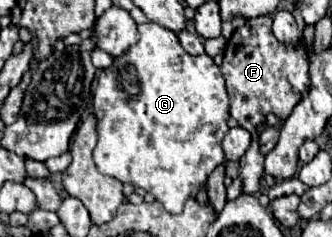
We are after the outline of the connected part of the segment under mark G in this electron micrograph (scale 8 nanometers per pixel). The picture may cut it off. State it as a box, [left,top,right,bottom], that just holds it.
[93,23,229,215]

